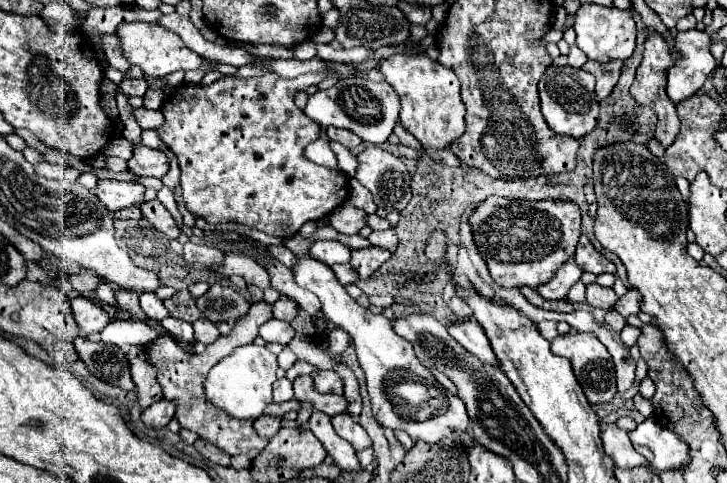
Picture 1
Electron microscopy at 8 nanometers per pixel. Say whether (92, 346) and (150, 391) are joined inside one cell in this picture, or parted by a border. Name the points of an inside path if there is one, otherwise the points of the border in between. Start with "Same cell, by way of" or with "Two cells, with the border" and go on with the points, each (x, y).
Two cells, with the border (126, 351), (126, 357), (129, 361), (132, 381), (135, 385), (135, 391)

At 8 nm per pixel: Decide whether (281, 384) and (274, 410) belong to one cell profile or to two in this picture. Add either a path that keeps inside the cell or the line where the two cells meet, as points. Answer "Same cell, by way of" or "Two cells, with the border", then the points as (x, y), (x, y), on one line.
Two cells, with the border (273, 402), (283, 403), (284, 401), (289, 401), (294, 398)

